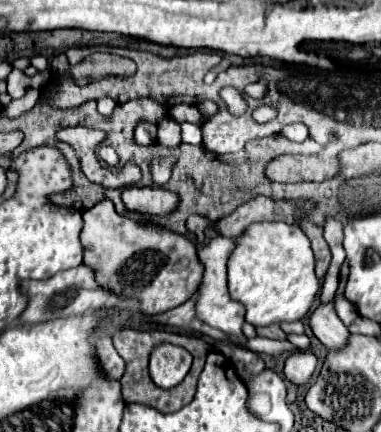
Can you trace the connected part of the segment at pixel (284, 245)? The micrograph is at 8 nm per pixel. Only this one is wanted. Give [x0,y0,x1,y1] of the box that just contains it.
[228,223,320,327]

